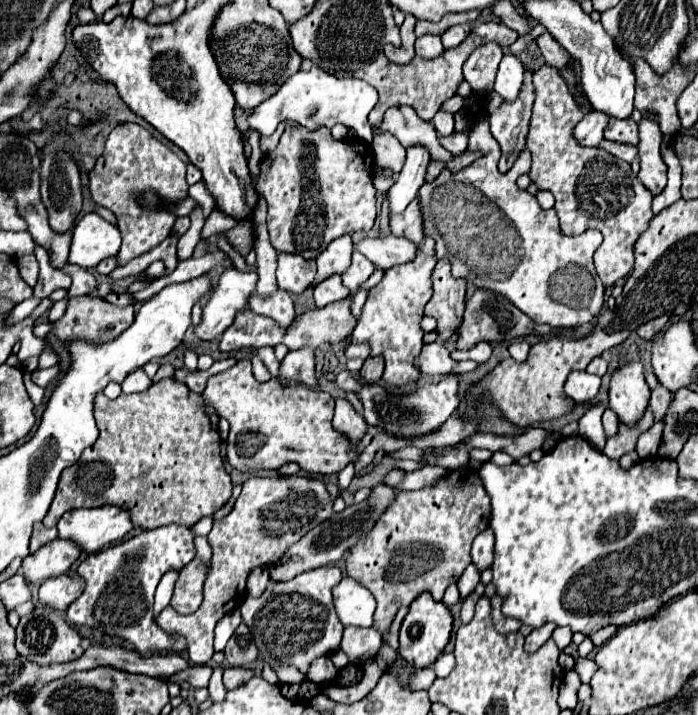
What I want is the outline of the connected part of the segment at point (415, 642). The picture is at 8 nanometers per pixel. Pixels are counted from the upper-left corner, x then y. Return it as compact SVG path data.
M422 593L418 599L414 599L414 603L410 605L402 627L400 627L400 657L406 659L410 665L414 665L416 669L424 669L430 667L436 657L442 653L442 649L448 645L450 639L450 631L452 631L452 613L444 603L438 603L432 599L430 593Z

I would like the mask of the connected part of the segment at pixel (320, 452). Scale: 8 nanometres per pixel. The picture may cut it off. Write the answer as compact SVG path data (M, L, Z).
M248 357L210 377L202 397L230 423L226 459L238 471L254 473L298 463L300 469L310 475L334 475L348 463L354 463L360 453L360 445L350 445L348 437L332 427L334 399L328 393L304 385L278 387L274 379L258 383Z

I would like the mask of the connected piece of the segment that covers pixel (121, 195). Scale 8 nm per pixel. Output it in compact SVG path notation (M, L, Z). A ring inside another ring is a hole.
M136 123L118 125L108 135L104 155L96 159L96 165L88 173L88 179L92 201L100 207L110 209L118 219L122 247L116 259L120 265L126 265L130 259L140 257L142 253L150 251L166 237L170 237L172 225L176 221L176 217L170 213L170 207L188 195L186 163L180 161L178 155L174 155L166 145L162 145L156 137L152 137ZM148 189L154 189L164 199L164 205L158 211L146 211L138 205L136 197L140 197L142 191Z

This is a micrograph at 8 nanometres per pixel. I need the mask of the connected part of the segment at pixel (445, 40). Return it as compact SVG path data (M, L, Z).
M468 23L454 25L454 27L446 29L446 31L442 33L442 45L444 45L444 49L458 47L458 43L462 43L462 39L466 39L468 33L470 33L470 25L468 25Z

